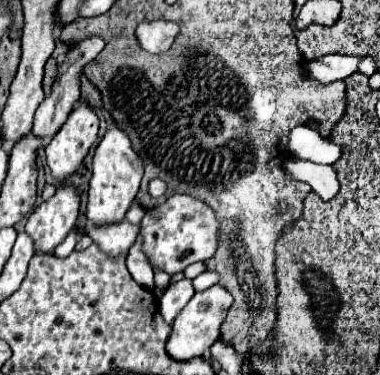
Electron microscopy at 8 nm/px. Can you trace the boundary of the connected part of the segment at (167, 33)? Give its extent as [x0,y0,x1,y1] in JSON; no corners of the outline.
[136,20,180,54]

